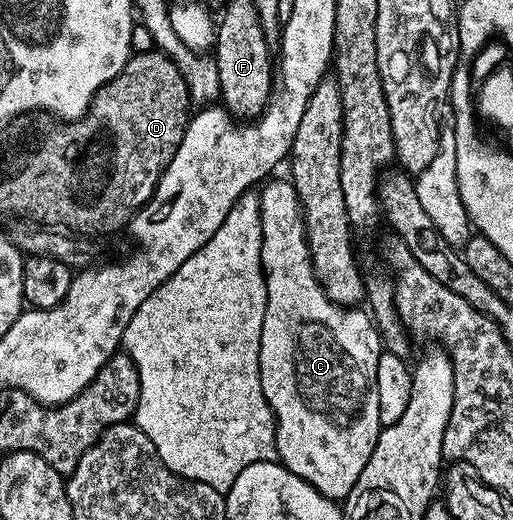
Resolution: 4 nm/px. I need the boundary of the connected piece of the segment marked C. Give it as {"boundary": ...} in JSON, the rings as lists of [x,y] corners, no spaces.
{"boundary":[[[288,180],[271,182],[259,191],[266,280],[260,379],[262,396],[276,417],[276,458],[322,496],[343,500],[362,476],[382,429],[378,416],[380,332],[363,309],[345,308],[328,299],[314,276],[296,188]]]}

